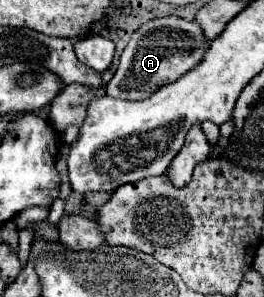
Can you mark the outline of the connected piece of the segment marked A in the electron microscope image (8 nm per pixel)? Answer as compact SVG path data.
M161 17L145 23L133 35L125 51L121 53L119 67L105 91L109 97L125 101L141 101L155 93L159 87L181 79L187 71L203 61L205 51L211 43L205 39L203 29L197 21L185 21L181 17Z

